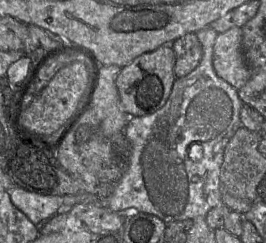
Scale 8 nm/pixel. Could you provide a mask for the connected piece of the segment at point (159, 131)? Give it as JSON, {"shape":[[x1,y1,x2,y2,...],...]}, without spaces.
{"shape":[[208,26,204,29,199,30,195,34,201,43,203,51,202,59,198,66,186,76,175,79,171,93,166,103,160,109,148,115,129,117,126,127,124,129,124,135,128,139,131,146,130,162,125,174,122,176,119,182,115,184,113,193,108,198,98,198,92,194,87,193,79,195,65,195,63,196,63,201,66,202,66,205,62,204,62,206,58,210,58,213,69,212,71,207,75,204,102,204,113,212,126,212,126,214,128,213,127,210,135,209,141,213,154,215,167,224,175,221,194,220,197,217,205,217,205,215,209,212,210,209,222,204,220,171,224,159,224,151,232,135,235,133,237,128,241,126,240,109,243,103,238,96,238,91,233,88,229,83,221,79,216,74,213,68,213,47,215,39,219,33,217,33,212,27]]}

